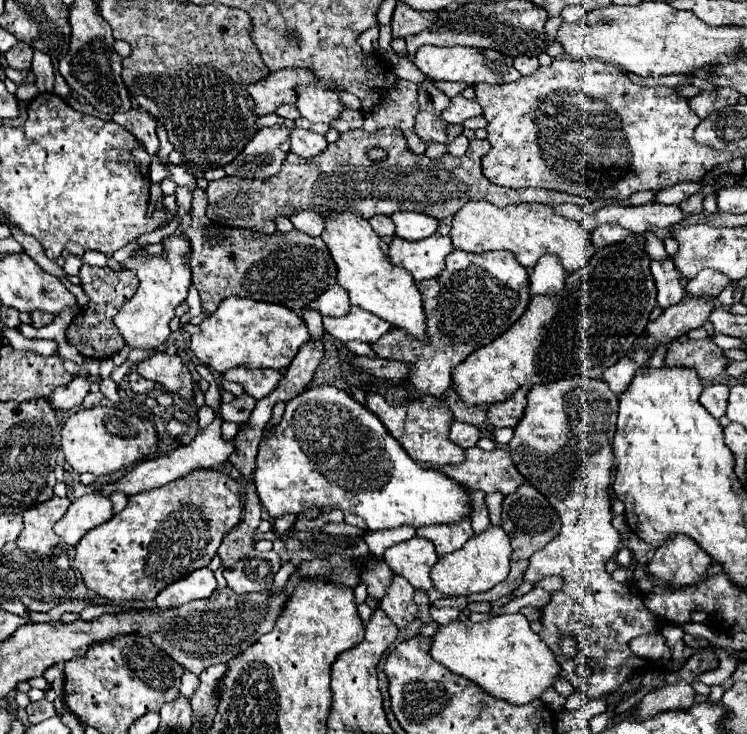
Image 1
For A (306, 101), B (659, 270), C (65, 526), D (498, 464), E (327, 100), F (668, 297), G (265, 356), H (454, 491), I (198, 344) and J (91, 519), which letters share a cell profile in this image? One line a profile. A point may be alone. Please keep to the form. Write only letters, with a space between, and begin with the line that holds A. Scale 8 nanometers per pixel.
A E
B F
C J
D
G I
H

